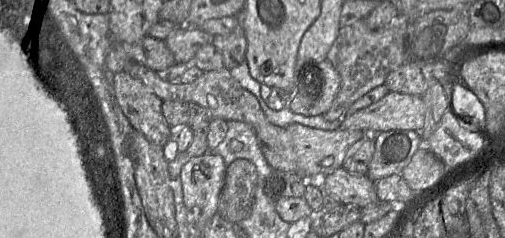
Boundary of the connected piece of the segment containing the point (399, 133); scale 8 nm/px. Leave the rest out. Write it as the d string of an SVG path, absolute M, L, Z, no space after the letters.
M392 130L373 135L375 149L367 176L372 181L400 174L420 148L421 138L413 130Z

